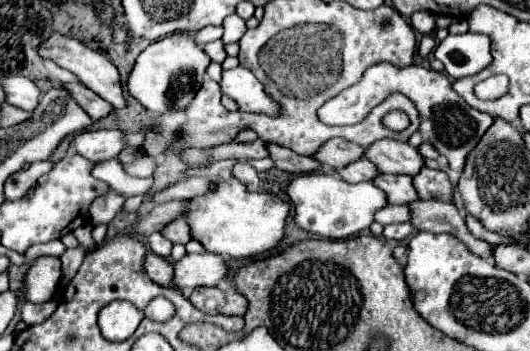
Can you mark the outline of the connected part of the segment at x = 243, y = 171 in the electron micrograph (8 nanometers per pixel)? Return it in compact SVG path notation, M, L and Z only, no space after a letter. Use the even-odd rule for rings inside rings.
M236 163L232 169L232 175L248 189L248 191L258 191L258 173L246 163Z

